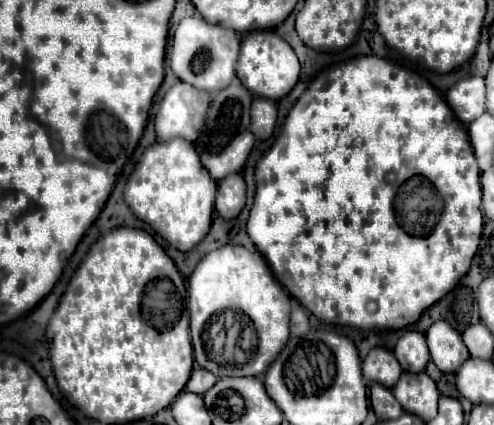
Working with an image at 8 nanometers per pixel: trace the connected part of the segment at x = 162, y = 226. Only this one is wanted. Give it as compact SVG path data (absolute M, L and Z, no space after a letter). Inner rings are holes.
M173 138L169 142L155 142L143 152L125 186L125 202L139 220L147 222L173 248L187 252L211 228L216 193L217 182L205 172L193 144Z

